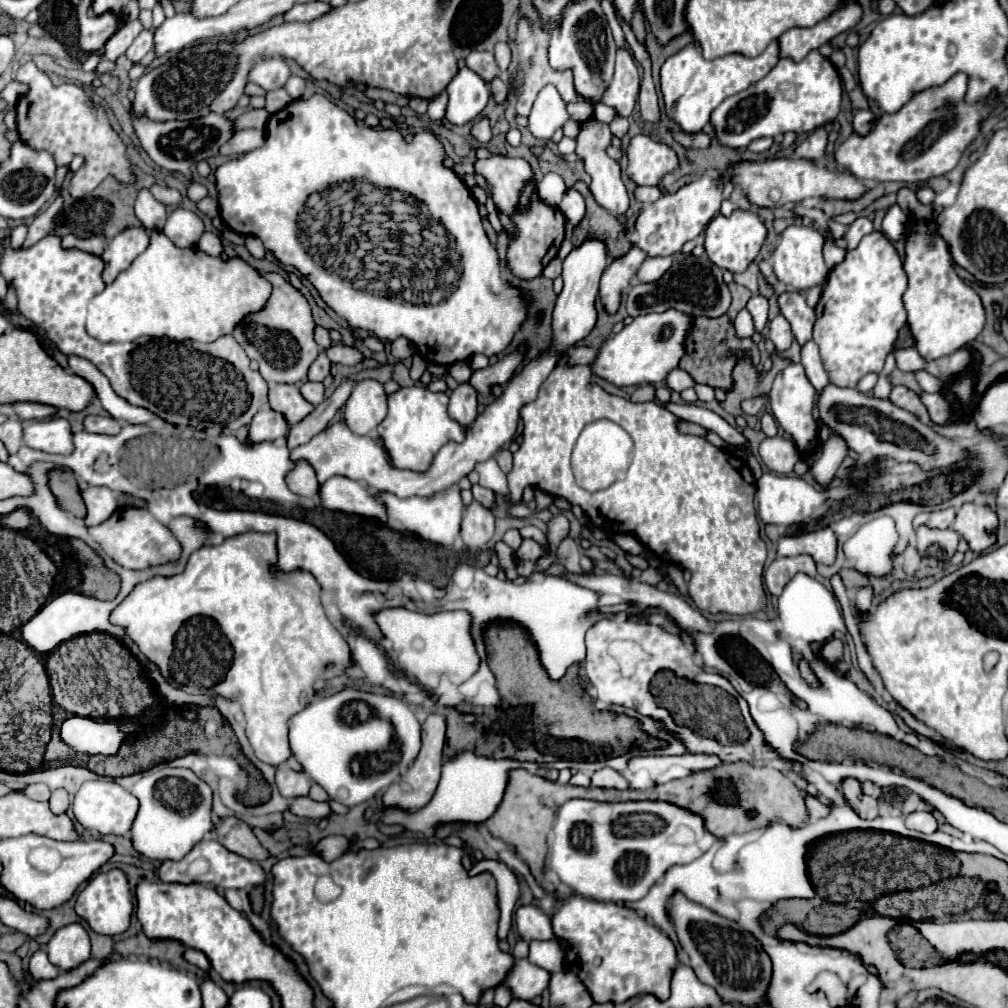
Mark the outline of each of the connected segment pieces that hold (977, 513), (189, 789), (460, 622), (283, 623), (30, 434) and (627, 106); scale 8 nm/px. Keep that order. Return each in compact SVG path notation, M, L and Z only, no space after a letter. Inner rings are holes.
M968 502L958 510L952 528L962 538L966 538L966 542L970 544L970 550L984 552L996 542L998 516L990 506Z
M158 766L142 774L128 790L140 802L132 824L132 846L152 860L182 860L188 850L212 830L212 788L188 768Z
M384 608L374 614L374 620L384 638L392 642L394 652L398 652L398 670L426 688L426 692L434 692L442 676L448 676L452 684L460 686L478 672L480 656L472 638L472 616L466 610L424 614L408 608Z
M248 532L248 534L240 534L240 536L234 536L234 538L228 538L220 546L202 546L190 556L184 574L178 574L178 576L172 576L172 578L160 578L158 576L158 578L152 578L152 580L146 580L146 582L138 584L134 588L134 592L130 596L126 596L126 600L112 612L110 620L114 624L120 624L120 626L126 628L126 634L138 644L140 652L160 666L164 678L172 686L182 688L188 694L220 694L224 698L236 698L242 704L242 708L244 708L246 734L248 734L248 740L250 740L256 756L262 762L278 768L292 756L290 742L288 742L288 722L290 722L290 718L294 714L298 714L304 708L302 702L300 702L302 692L306 692L310 698L314 698L316 696L316 690L314 690L314 682L316 680L328 680L328 678L336 678L336 676L344 674L348 668L354 666L354 660L350 658L352 656L350 654L350 646L346 644L346 640L340 636L340 632L330 624L330 620L324 614L324 608L322 608L322 602L320 602L320 584L314 580L314 576L308 574L308 572L302 572L302 570L296 570L292 574L276 574L276 576L272 576L270 574L270 564L274 560L276 560L276 536L274 534ZM228 644L232 648L232 662L230 662L230 666L228 666Z
M64 418L34 420L24 428L24 444L48 454L72 454L72 430Z
M618 50L612 86L604 92L602 102L606 106L616 108L620 116L630 116L638 98L638 90L640 90L640 76L634 58L628 50Z

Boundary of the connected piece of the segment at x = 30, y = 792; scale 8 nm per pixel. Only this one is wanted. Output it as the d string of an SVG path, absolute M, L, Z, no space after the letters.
M37 784L28 785L21 792L30 799L36 801L49 801L51 797L50 789L47 787L38 788Z

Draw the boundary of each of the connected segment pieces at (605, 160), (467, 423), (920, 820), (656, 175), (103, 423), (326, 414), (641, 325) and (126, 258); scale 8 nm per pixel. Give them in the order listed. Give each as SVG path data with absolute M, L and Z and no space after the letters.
M596 116L580 122L580 132L578 132L578 148L576 148L576 154L582 158L584 166L586 166L586 172L590 174L592 178L592 184L590 184L590 192L592 196L596 198L596 202L600 206L604 206L608 212L612 212L614 216L618 214L624 214L628 210L628 192L626 192L626 186L622 182L622 176L620 176L620 164L616 160L612 160L608 154L606 154L606 148L610 146L612 142L612 132L608 128L608 124L596 120Z
M458 384L458 388L450 394L448 404L450 418L454 418L464 430L472 426L478 418L478 394L470 384Z
M912 812L906 816L906 826L910 830L918 830L924 834L932 834L938 830L938 822L930 812Z
M634 136L628 146L628 176L636 184L658 184L658 180L678 166L676 152L648 136Z
M86 416L84 428L86 432L108 434L108 436L114 436L120 432L120 424L114 418L102 418L102 416Z
M352 380L342 382L342 384L336 388L336 392L334 392L330 398L326 398L322 404L318 404L316 410L314 410L308 418L304 418L302 422L290 426L290 428L288 428L288 434L286 434L286 444L288 444L288 448L292 450L292 448L308 442L308 440L310 440L312 436L316 436L318 432L322 432L322 430L330 424L330 420L334 418L334 414L344 406L346 398L350 396L352 386L354 386Z
M670 308L660 314L644 314L636 318L632 324L624 326L620 334L616 334L614 338L606 340L600 346L592 370L600 378L620 388L662 382L674 368L678 368L678 362L686 352L686 338L692 326L694 326L694 316L676 308Z
M124 228L122 232L118 232L100 256L104 260L102 280L106 284L112 284L114 278L122 270L126 270L132 264L132 260L146 248L148 248L148 232L144 228Z

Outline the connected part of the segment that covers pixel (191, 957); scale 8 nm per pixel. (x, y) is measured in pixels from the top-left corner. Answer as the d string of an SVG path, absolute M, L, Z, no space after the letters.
M186 948L186 950L184 950L184 960L188 960L188 962L194 964L194 966L198 966L200 970L210 970L210 962L208 962L208 958L206 958L202 952L198 952L198 950Z

